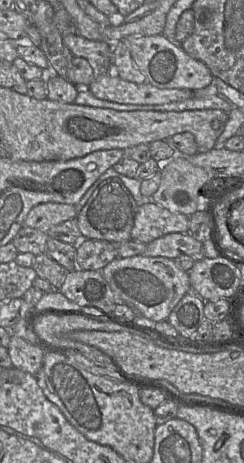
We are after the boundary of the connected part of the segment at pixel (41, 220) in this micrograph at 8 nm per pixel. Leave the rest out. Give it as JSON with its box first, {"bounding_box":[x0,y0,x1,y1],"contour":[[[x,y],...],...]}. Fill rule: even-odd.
{"bounding_box":[24,203,77,232],"contour":[[[41,203],[34,206],[24,221],[24,226],[47,232],[52,226],[77,216],[77,205],[63,203]]]}

